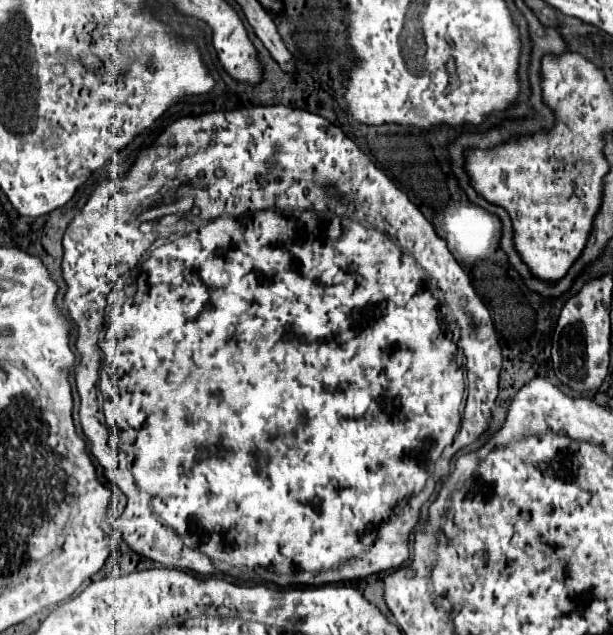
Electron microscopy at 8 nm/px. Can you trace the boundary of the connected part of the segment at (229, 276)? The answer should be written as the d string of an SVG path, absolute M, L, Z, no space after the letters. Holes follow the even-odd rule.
M285 105L245 107L177 119L165 129L165 133L159 135L153 147L139 153L135 167L131 167L125 177L107 179L93 191L83 211L69 223L63 237L63 247L63 277L67 281L65 305L71 319L79 327L77 349L83 353L75 369L77 391L81 397L81 427L91 443L93 457L99 461L99 465L103 465L105 478L117 485L127 497L127 507L121 519L117 519L115 529L123 533L125 543L135 553L169 569L189 569L199 575L215 575L215 569L219 569L221 573L241 581L273 581L277 585L313 587L361 579L387 569L397 569L401 563L405 563L409 557L409 533L415 529L419 509L434 492L437 481L449 474L447 462L461 447L471 445L487 429L491 405L495 403L499 391L501 347L487 307L477 297L467 273L449 253L447 243L437 237L433 225L425 219L419 207L415 207L409 197L397 189L395 183L381 169L377 169L375 163L339 127L321 115ZM143 207L161 207L165 213L177 213L185 221L197 223L199 229L195 229L191 223L187 227L185 223L179 223L179 227L185 231L175 231L171 235L173 241L165 239L161 247L155 247L157 239L163 235L157 231L143 235L139 231L141 215L145 211ZM111 287L113 291L123 291L123 297L119 303L107 309L107 295ZM106 325L107 329L139 329L139 353L133 355L133 377L129 379L129 419L125 419L125 423L113 431L113 435L121 439L121 449L119 443L111 443L111 433L101 415L105 401L101 391L101 363L105 355L100 343L105 339L103 330L106 330ZM465 377L467 403L461 419L459 405L465 395Z

